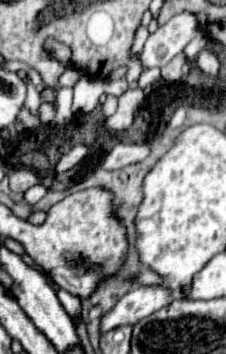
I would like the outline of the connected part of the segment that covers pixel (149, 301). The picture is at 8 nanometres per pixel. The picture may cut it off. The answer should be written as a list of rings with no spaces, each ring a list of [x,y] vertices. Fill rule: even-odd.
[[[136,285],[126,295],[122,295],[108,313],[102,315],[100,333],[106,333],[122,325],[134,325],[142,317],[148,317],[156,309],[168,305],[168,301],[172,301],[172,291],[164,289],[164,285],[160,287]]]

